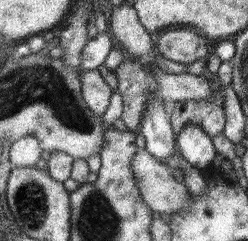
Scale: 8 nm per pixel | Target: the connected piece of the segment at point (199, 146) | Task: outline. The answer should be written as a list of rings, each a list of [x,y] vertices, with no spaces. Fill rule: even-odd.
[[[187,123],[176,136],[175,143],[177,151],[189,165],[204,171],[211,167],[217,154],[213,141],[198,125]]]

